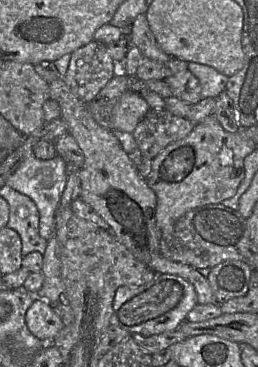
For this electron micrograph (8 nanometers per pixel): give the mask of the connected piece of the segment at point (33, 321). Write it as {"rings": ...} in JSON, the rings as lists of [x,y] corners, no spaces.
{"rings":[[[36,298],[26,312],[29,331],[44,343],[52,343],[65,326],[62,319],[48,301]]]}

